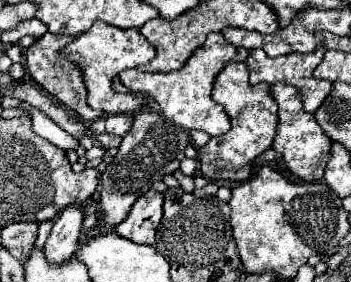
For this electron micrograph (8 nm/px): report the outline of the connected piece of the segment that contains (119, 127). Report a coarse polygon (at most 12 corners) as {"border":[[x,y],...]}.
{"border":[[107,115],[107,133],[123,137],[131,115]]}

